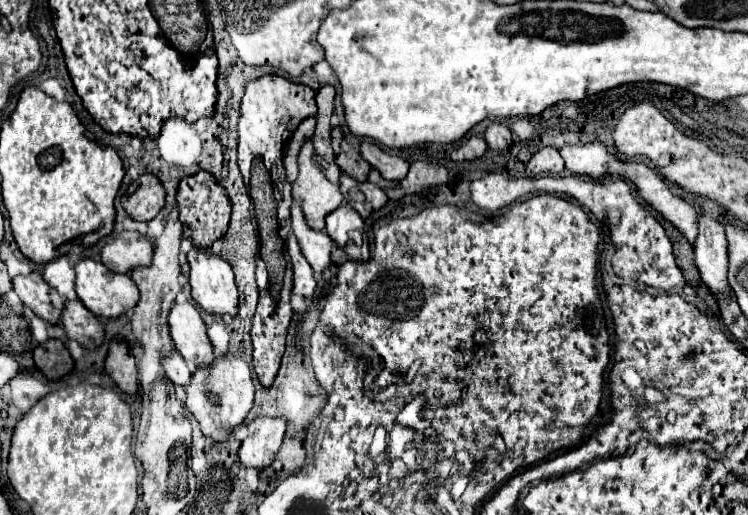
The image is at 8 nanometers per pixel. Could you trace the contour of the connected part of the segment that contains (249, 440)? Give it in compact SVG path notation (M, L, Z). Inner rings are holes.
M268 416L256 418L248 426L248 436L244 438L238 450L240 464L256 470L264 470L266 466L270 466L282 444L284 432L286 432L286 420Z

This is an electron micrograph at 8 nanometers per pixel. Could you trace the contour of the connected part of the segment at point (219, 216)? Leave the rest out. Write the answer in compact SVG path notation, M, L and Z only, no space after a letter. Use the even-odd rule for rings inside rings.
M198 172L194 176L188 176L180 182L178 188L178 212L180 212L180 222L184 226L184 238L194 244L194 248L210 248L216 240L220 240L230 222L230 200L226 196L226 190L208 174L208 172Z

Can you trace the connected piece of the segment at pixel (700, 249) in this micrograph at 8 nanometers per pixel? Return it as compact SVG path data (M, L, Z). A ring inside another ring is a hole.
M700 214L700 234L694 246L696 266L700 270L702 282L718 298L730 298L732 288L728 284L728 250L724 226L714 218Z

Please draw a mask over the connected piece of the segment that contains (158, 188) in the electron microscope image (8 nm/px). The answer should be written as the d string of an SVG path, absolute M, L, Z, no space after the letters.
M142 174L138 190L122 200L124 210L132 220L138 222L150 222L162 208L164 208L166 190L162 182L154 174Z

